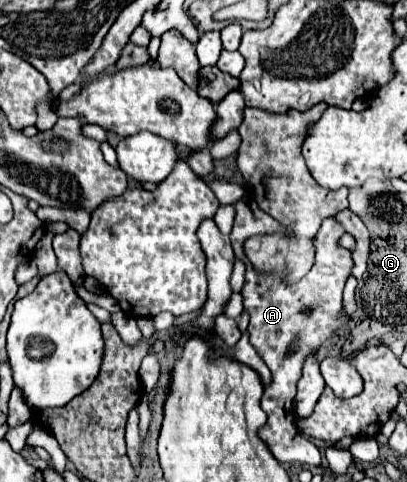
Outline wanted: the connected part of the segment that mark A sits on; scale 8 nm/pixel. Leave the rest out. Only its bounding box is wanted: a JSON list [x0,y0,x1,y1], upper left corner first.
[230,195,352,465]

